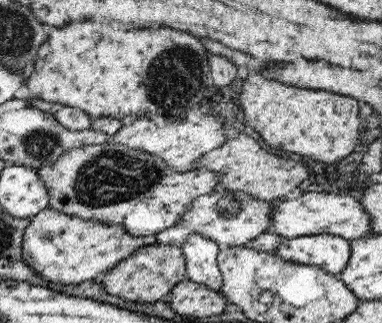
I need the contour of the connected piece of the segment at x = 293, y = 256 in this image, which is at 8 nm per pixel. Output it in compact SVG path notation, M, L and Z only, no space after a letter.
M312 234L286 238L272 253L288 262L318 266L338 276L350 260L350 243L334 234Z

